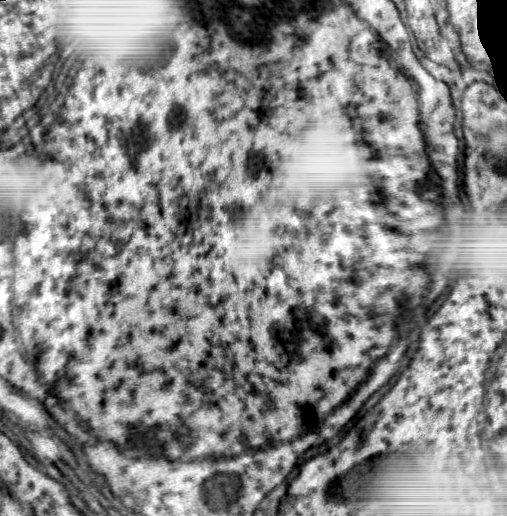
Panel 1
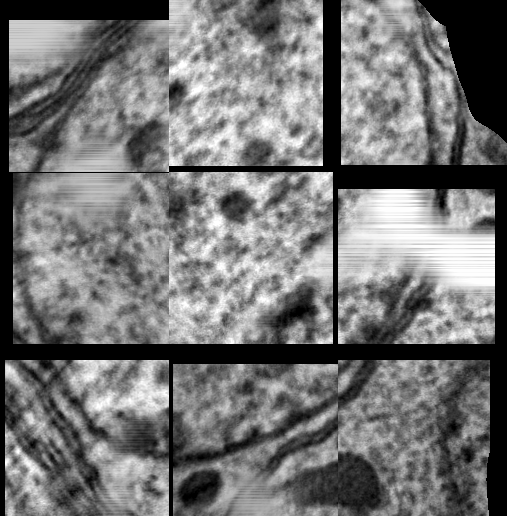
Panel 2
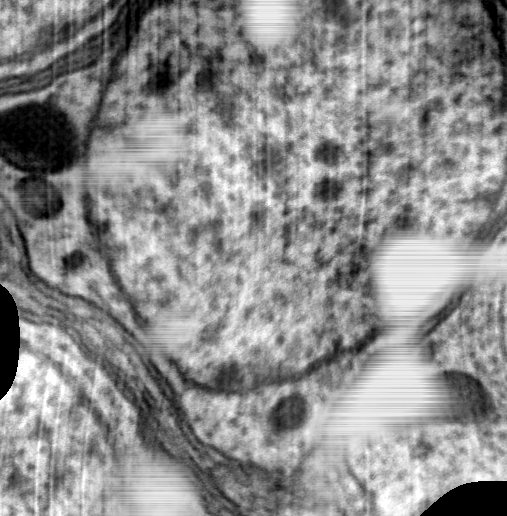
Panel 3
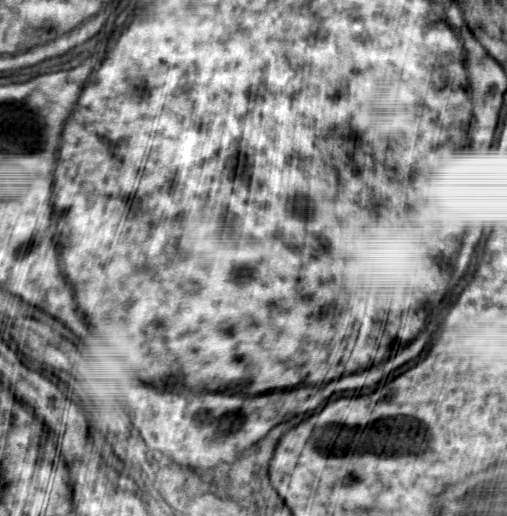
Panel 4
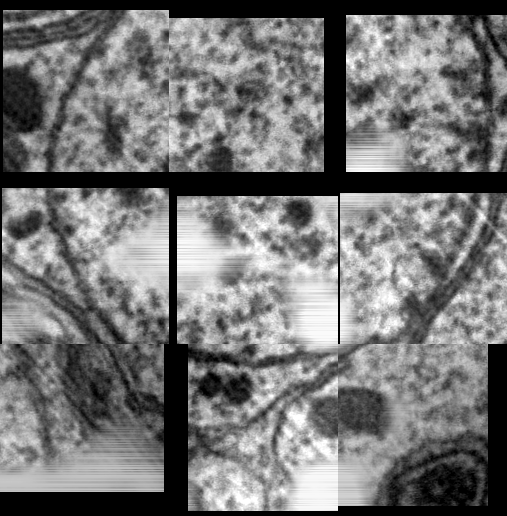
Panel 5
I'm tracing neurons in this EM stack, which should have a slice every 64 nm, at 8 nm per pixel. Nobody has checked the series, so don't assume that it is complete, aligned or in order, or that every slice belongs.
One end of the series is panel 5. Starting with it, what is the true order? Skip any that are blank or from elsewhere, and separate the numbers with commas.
5, 4, 3, 2, 1

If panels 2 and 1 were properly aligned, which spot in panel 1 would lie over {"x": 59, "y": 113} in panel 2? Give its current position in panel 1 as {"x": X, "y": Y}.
{"x": 43, "y": 124}

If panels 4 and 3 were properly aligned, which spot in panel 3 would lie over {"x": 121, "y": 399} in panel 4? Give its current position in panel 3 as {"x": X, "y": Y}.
{"x": 175, "y": 399}

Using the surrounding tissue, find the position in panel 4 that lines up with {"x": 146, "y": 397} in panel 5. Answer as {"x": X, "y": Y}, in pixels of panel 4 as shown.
{"x": 163, "y": 452}

